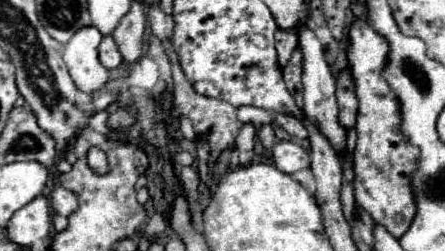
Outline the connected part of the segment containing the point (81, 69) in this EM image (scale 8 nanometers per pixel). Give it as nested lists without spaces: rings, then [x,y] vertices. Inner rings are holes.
[[[89,26],[77,30],[77,34],[65,46],[63,60],[69,68],[71,80],[85,94],[101,90],[109,80],[109,72],[97,58],[97,46],[101,40],[103,36],[99,34],[99,30],[95,30],[95,26]]]

